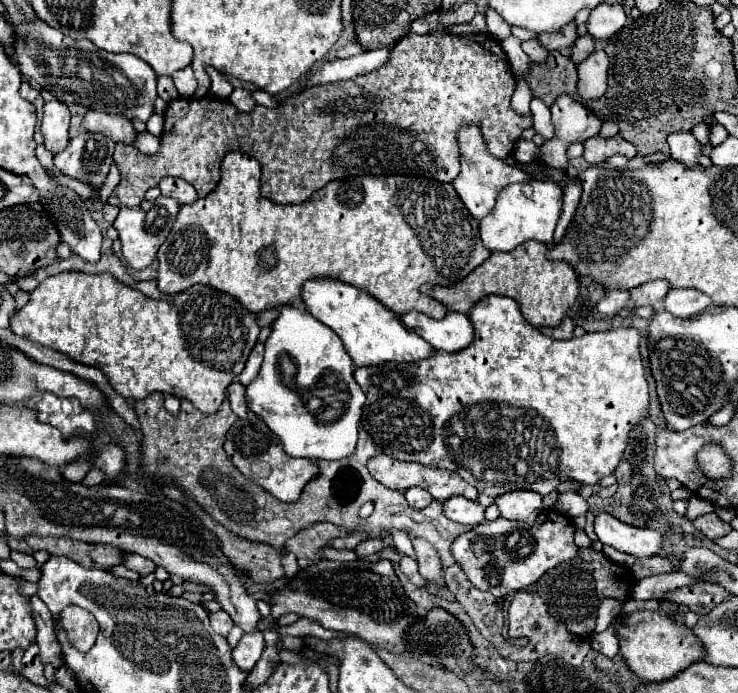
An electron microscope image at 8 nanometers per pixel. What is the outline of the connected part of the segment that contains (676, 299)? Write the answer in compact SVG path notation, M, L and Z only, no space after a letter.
M693 288L669 290L669 294L663 300L663 308L683 320L701 314L707 306L711 306L711 298L703 292L695 292Z

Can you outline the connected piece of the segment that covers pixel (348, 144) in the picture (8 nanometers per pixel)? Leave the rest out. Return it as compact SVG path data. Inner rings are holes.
M431 32L429 36L405 36L395 44L393 56L389 60L387 66L365 74L365 84L359 86L355 80L345 80L345 82L331 82L331 84L315 84L315 86L307 86L303 92L299 94L291 94L285 98L285 102L281 102L277 108L265 108L265 106L255 106L249 114L243 114L239 110L233 108L233 104L229 104L227 100L215 100L215 98L201 98L201 100L191 100L191 98L179 98L175 102L171 102L167 106L165 112L165 128L163 128L163 136L161 136L161 148L155 156L145 156L141 154L137 148L127 146L127 144L117 144L115 146L115 166L121 172L121 182L117 184L117 188L111 192L109 196L109 204L117 206L117 208L135 208L143 202L145 192L151 186L157 186L161 178L165 176L177 176L183 178L185 182L193 184L199 198L205 198L207 194L211 194L215 190L215 186L221 180L221 160L227 154L227 150L243 150L249 156L253 156L259 164L261 164L261 196L275 202L275 204L295 204L295 202L305 202L315 190L323 188L329 180L337 180L337 178L347 178L347 176L365 176L365 174L415 174L415 176L427 176L427 178L435 178L439 182L453 182L459 174L459 158L461 158L461 148L459 148L459 140L457 140L457 132L467 126L467 124L475 124L479 126L485 146L487 150L497 156L497 158L505 158L507 154L513 152L513 146L517 142L517 138L521 136L521 132L525 128L529 128L529 120L523 120L523 116L519 116L513 108L511 108L511 92L515 88L515 78L511 72L511 66L507 62L507 56L501 48L501 42L495 40L495 36L491 34L469 34L469 36L455 36L455 34L443 34L443 32Z

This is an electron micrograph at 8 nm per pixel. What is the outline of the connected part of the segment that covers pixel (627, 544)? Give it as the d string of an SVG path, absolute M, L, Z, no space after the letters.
M605 510L595 514L593 526L595 526L597 538L603 544L609 544L609 546L613 546L621 552L633 554L637 558L655 556L661 548L661 542L663 542L661 534L657 530L637 528L637 526L625 524Z

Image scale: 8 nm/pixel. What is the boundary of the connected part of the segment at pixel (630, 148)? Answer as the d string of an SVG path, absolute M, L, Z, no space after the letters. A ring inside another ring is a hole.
M593 136L591 140L585 140L583 146L585 146L583 158L585 158L589 164L593 164L593 166L607 162L607 158L611 158L611 156L615 156L615 154L623 154L623 156L627 156L627 158L635 158L635 156L637 156L635 146L629 144L627 140L623 140L621 136L613 136L613 138Z

